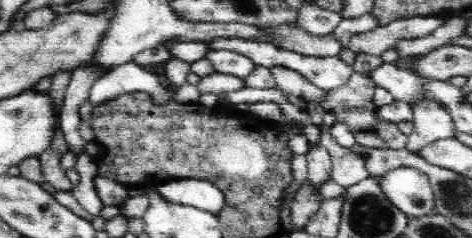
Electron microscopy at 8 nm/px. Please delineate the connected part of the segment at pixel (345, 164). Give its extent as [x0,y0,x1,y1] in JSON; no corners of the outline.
[319,124,370,187]

